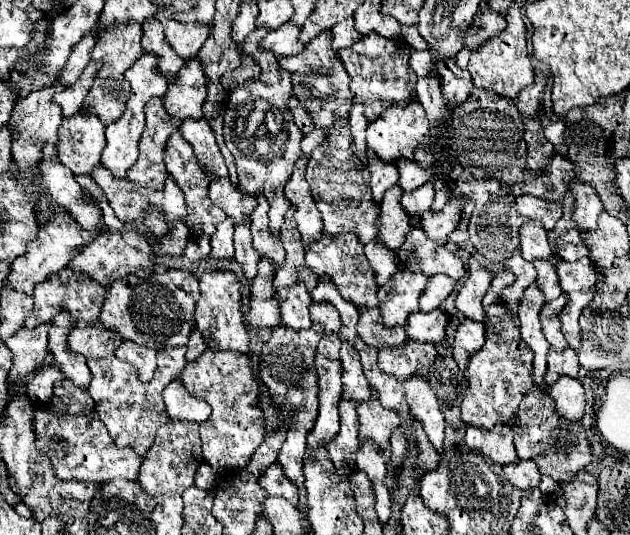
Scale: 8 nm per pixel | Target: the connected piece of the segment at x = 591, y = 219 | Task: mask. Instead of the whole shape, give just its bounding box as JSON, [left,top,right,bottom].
[572,179,604,231]

